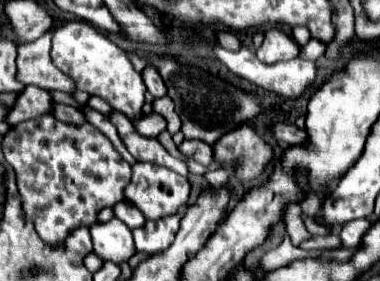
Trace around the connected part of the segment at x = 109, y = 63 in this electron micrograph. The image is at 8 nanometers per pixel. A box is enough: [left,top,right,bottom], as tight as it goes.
[51,21,147,119]

